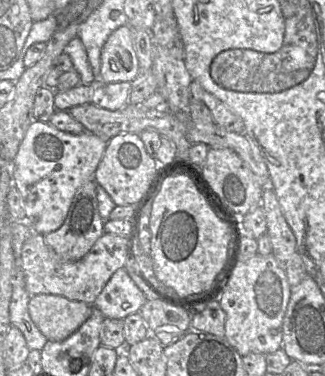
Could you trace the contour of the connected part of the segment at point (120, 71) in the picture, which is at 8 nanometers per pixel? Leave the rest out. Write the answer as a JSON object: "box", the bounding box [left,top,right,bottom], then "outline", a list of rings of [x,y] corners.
{"box":[100,25,140,82],"outline":[[[124,25],[110,34],[101,51],[100,79],[132,82],[140,72],[132,39],[132,27]]]}

